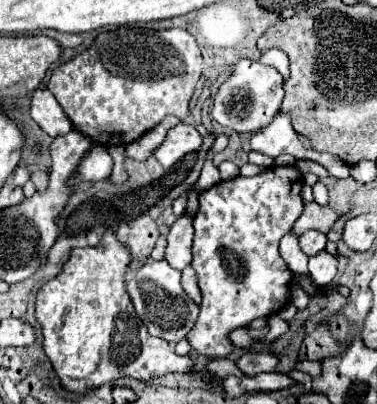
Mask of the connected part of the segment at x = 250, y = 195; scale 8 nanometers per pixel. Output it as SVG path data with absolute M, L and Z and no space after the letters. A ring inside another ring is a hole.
M274 165L254 177L234 177L220 181L208 191L200 193L200 207L194 217L194 247L192 267L198 273L198 285L202 291L200 315L194 329L188 333L192 349L206 357L228 357L234 351L230 331L250 325L250 321L272 315L288 303L292 271L286 267L278 253L278 243L300 217L304 203L300 197L302 175L294 165Z

